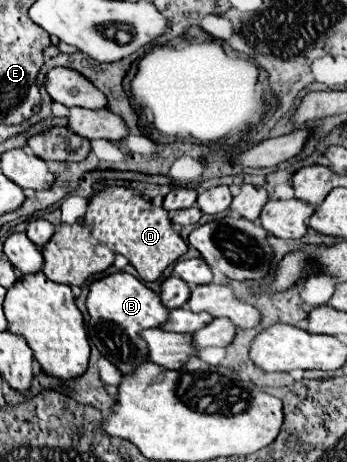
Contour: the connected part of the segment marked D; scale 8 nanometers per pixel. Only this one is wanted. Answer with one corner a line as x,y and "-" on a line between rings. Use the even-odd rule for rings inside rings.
106,185
88,201
88,209
82,221
76,221
72,225
62,223
50,237
48,245
42,247
42,271
52,281
60,281
66,285
82,285
90,275
108,269
114,261
114,255
122,253
130,263
136,265
144,281
156,281
162,271
188,249
180,233
172,229
172,223
176,227
198,223
202,211
198,207
192,207
196,203
196,197
198,191
194,187
176,185
164,197
164,207
156,207
152,205
152,201
146,201
142,195
134,193
128,187
-
168,211
176,211
172,215
172,221
168,217

